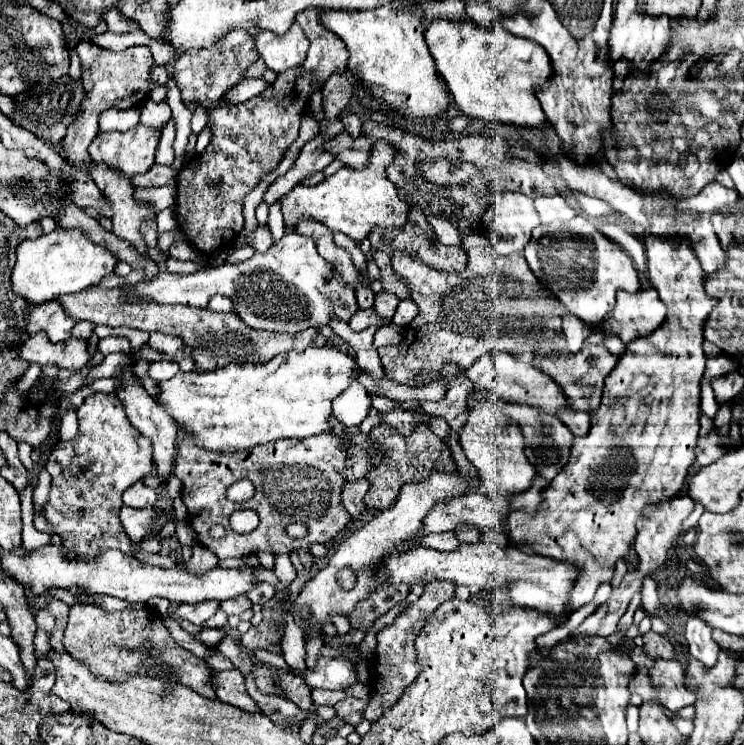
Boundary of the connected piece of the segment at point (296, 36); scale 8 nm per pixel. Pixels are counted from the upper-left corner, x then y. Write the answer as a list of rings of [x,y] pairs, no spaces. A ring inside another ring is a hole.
[[[292,23],[292,27],[284,35],[276,35],[272,31],[260,31],[256,35],[258,57],[262,57],[266,67],[276,73],[300,65],[306,59],[308,45],[310,43],[300,31],[298,23]]]

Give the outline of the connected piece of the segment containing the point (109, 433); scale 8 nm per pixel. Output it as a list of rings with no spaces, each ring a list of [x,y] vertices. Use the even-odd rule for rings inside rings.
[[[94,395],[86,399],[78,409],[78,435],[72,441],[60,441],[54,451],[50,453],[46,471],[52,477],[50,497],[44,505],[44,519],[52,525],[52,531],[62,537],[64,555],[80,557],[80,559],[94,559],[108,549],[120,549],[126,555],[134,555],[136,549],[128,539],[118,515],[122,509],[122,493],[134,485],[136,481],[144,479],[154,467],[152,461],[152,447],[144,435],[140,435],[124,415],[124,405],[116,395]]]

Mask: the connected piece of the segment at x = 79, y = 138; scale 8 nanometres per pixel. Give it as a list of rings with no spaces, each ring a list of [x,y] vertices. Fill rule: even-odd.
[[[80,41],[76,45],[76,53],[82,61],[82,87],[86,97],[84,103],[80,105],[76,119],[68,125],[66,137],[62,139],[62,157],[78,171],[90,175],[94,163],[88,159],[87,149],[98,133],[98,115],[112,105],[120,109],[138,107],[150,97],[150,91],[154,87],[154,81],[150,79],[152,53],[148,47],[128,47],[116,53],[88,41]]]

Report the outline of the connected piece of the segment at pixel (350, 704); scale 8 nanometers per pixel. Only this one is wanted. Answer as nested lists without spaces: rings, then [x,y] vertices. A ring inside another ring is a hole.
[[[346,697],[346,699],[342,699],[340,703],[336,703],[334,709],[336,709],[336,713],[338,713],[346,723],[358,725],[358,723],[362,721],[362,711],[364,711],[366,705],[368,705],[368,701],[364,701],[364,699]]]

